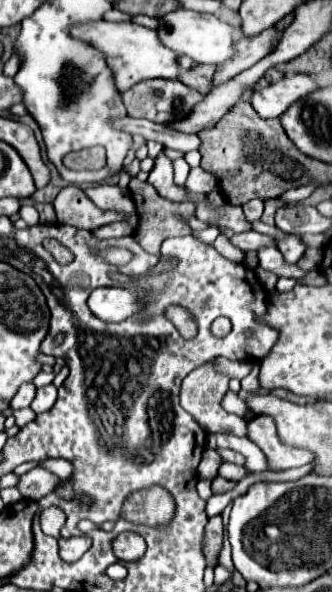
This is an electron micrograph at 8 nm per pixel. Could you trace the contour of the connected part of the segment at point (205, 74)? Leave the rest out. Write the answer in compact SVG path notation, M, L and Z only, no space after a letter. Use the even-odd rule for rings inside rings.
M195 64L191 70L183 72L179 76L179 80L183 84L187 84L189 88L195 88L201 94L207 94L211 78L213 78L213 72L215 72L215 68L211 64Z

